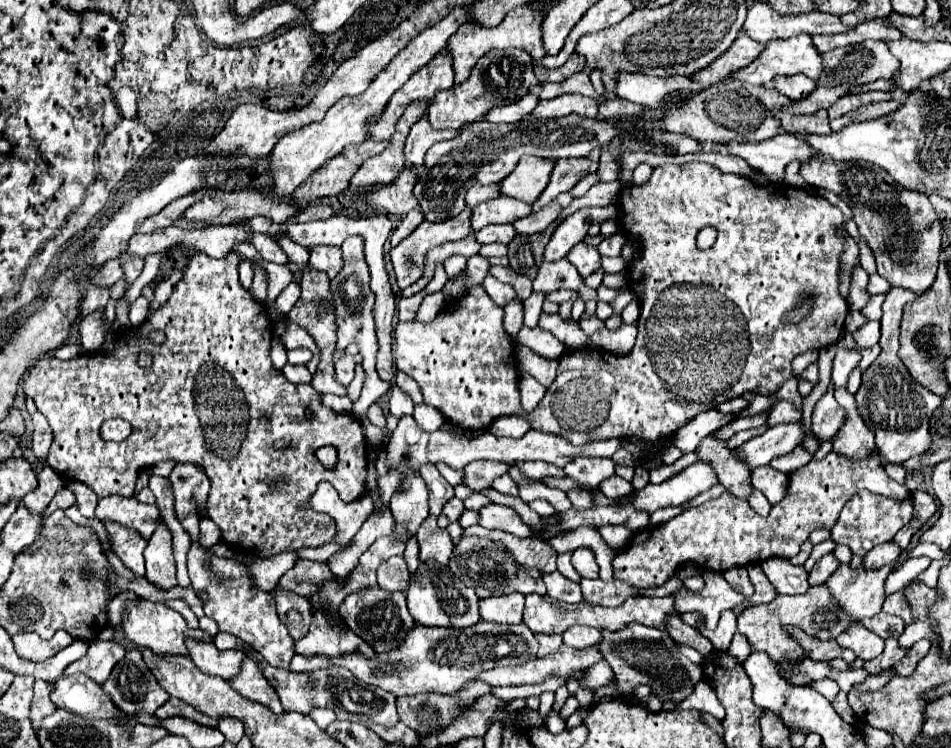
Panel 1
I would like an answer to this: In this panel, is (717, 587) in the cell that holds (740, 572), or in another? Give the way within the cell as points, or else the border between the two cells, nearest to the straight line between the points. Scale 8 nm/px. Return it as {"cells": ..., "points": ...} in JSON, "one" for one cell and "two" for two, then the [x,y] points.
{"cells":"two","points":[[723,572],[724,579],[729,583],[729,586],[732,586],[747,598]]}

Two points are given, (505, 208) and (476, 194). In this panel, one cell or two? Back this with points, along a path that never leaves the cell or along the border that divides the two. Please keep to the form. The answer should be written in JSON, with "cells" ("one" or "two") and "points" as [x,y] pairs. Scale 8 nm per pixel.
{"cells":"two","points":[[473,208],[476,207],[476,205],[483,203],[484,201],[489,201],[490,199],[499,197],[501,194]]}

